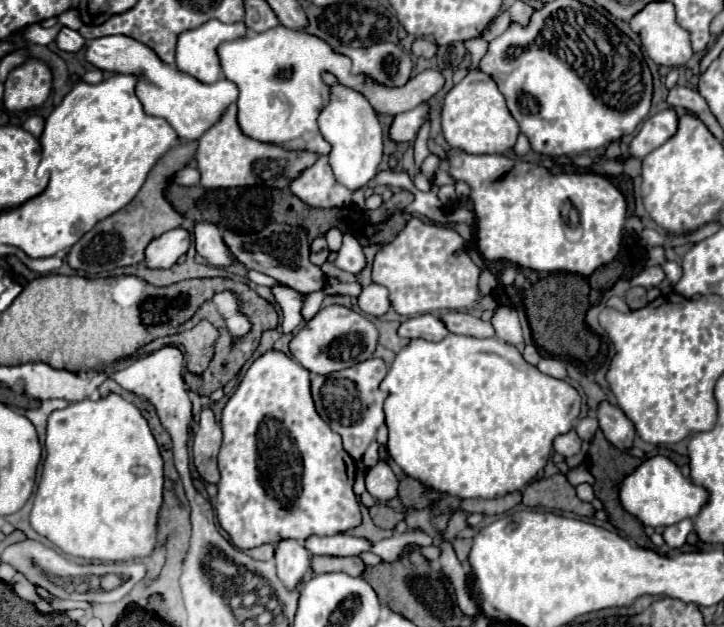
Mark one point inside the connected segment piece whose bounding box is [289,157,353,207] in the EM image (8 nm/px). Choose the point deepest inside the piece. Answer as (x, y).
(316, 186)

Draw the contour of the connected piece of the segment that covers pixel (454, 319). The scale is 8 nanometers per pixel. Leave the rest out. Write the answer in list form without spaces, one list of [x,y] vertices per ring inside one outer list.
[[[449,311],[439,315],[443,325],[451,331],[451,333],[459,333],[459,335],[471,335],[471,337],[493,337],[493,325],[485,323],[469,313],[461,313],[461,311]]]

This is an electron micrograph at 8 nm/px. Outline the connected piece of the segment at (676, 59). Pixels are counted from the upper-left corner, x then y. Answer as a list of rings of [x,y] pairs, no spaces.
[[[651,1],[649,5],[645,5],[645,9],[641,9],[641,13],[635,13],[629,19],[629,25],[641,37],[641,43],[643,43],[647,55],[657,65],[677,67],[677,65],[685,65],[691,59],[693,47],[691,47],[691,41],[689,41],[689,33],[685,33],[685,29],[681,29],[681,25],[677,25],[673,3],[669,3],[669,1]]]

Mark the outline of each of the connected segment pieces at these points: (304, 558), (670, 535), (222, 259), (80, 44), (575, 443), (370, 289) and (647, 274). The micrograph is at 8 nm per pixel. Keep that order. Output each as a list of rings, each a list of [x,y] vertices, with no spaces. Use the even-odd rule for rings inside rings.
[[[281,539],[275,547],[277,575],[287,589],[295,589],[309,569],[309,553],[299,541]]]
[[[685,519],[685,521],[679,521],[677,525],[665,527],[665,531],[663,531],[665,543],[669,547],[681,547],[685,543],[687,535],[691,533],[691,529],[693,529],[693,521],[691,519]]]
[[[197,221],[193,227],[193,237],[195,237],[195,249],[199,255],[203,255],[211,265],[217,267],[227,267],[235,263],[233,255],[225,247],[221,239],[221,231],[217,225],[209,221]]]
[[[61,29],[55,43],[61,51],[67,51],[67,53],[77,53],[79,49],[85,47],[85,39],[77,31],[71,31],[71,29]]]
[[[571,429],[569,433],[563,433],[563,435],[559,435],[559,437],[553,441],[553,449],[555,449],[559,455],[575,455],[575,453],[579,453],[581,443],[583,443],[583,441],[579,439],[577,431]]]
[[[371,283],[371,285],[365,285],[357,297],[357,303],[361,307],[363,313],[367,315],[375,315],[375,317],[381,317],[387,309],[389,309],[389,291],[377,283]]]
[[[655,265],[655,267],[647,267],[643,269],[637,277],[633,277],[633,285],[641,285],[641,287],[657,287],[661,281],[665,279],[665,273],[663,273],[663,267],[661,265]]]

